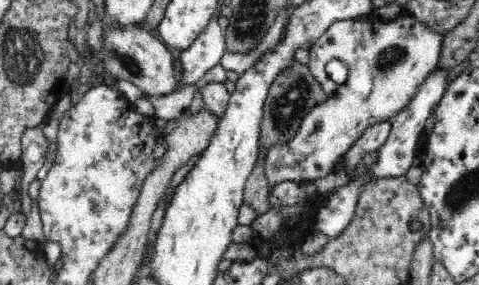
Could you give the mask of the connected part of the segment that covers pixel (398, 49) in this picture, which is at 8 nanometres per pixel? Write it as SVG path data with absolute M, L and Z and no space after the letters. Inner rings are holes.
M416 16L411 18L397 18L395 22L355 22L355 19L333 20L324 34L319 36L307 49L309 51L308 66L313 76L321 83L328 99L315 106L302 117L297 132L285 141L277 141L266 149L264 155L265 173L271 185L282 181L315 181L318 177L333 172L339 159L345 157L349 149L359 140L361 133L371 124L379 122L381 118L392 116L405 108L413 96L417 94L421 84L432 74L439 70L437 64L441 60L443 38L449 30L445 31L440 24L421 22ZM332 58L341 60L348 69L348 76L343 84L337 84L325 70L327 62Z

